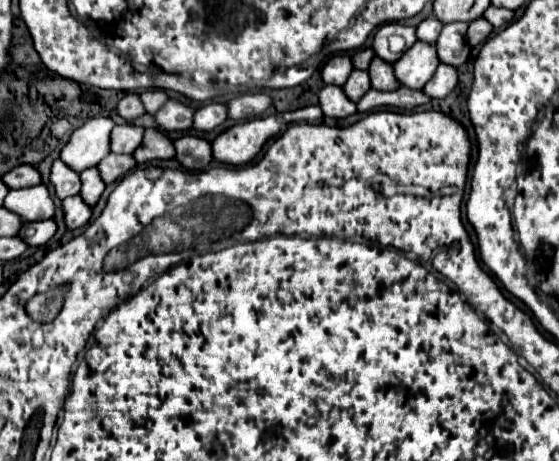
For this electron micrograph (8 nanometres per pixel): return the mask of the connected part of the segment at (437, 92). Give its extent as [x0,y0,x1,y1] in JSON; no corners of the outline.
[423,64,457,98]

